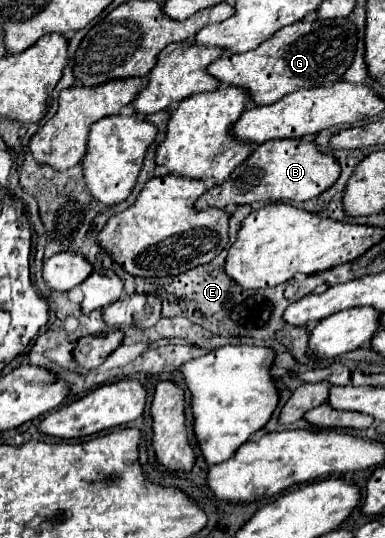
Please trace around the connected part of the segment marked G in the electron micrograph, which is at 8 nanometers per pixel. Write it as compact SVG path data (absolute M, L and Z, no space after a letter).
M348 18L302 20L276 32L276 36L260 44L260 48L256 50L242 54L226 52L208 66L208 72L224 84L246 88L254 104L264 106L278 102L280 98L284 98L290 92L296 92L298 88L332 86L334 82L338 82L344 76L344 72L352 66L356 44L356 24Z

